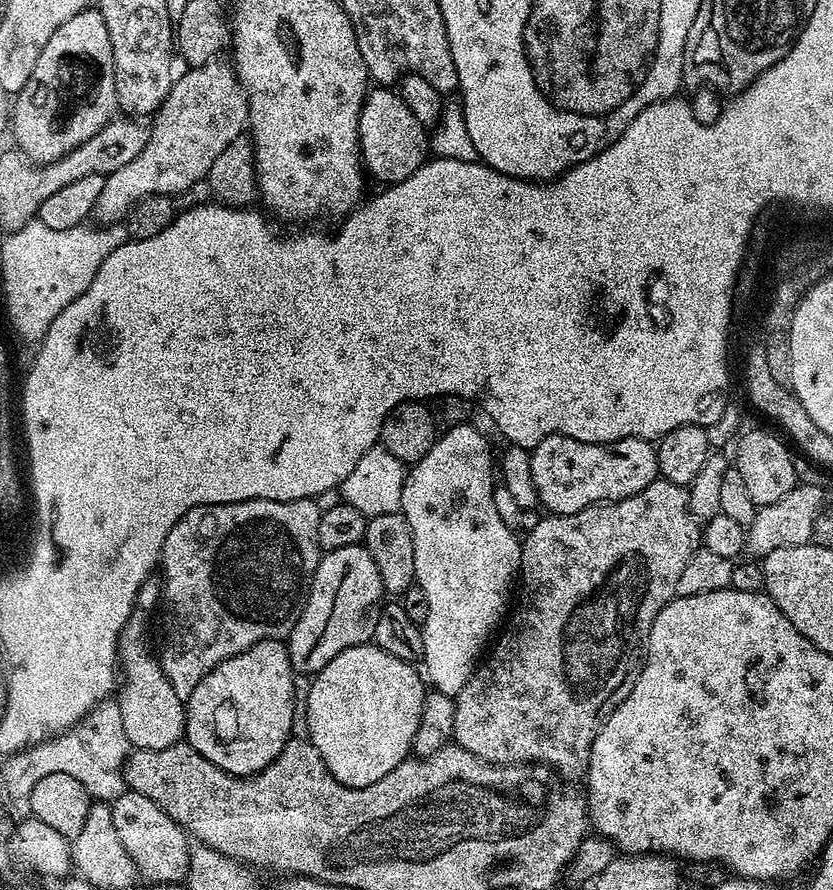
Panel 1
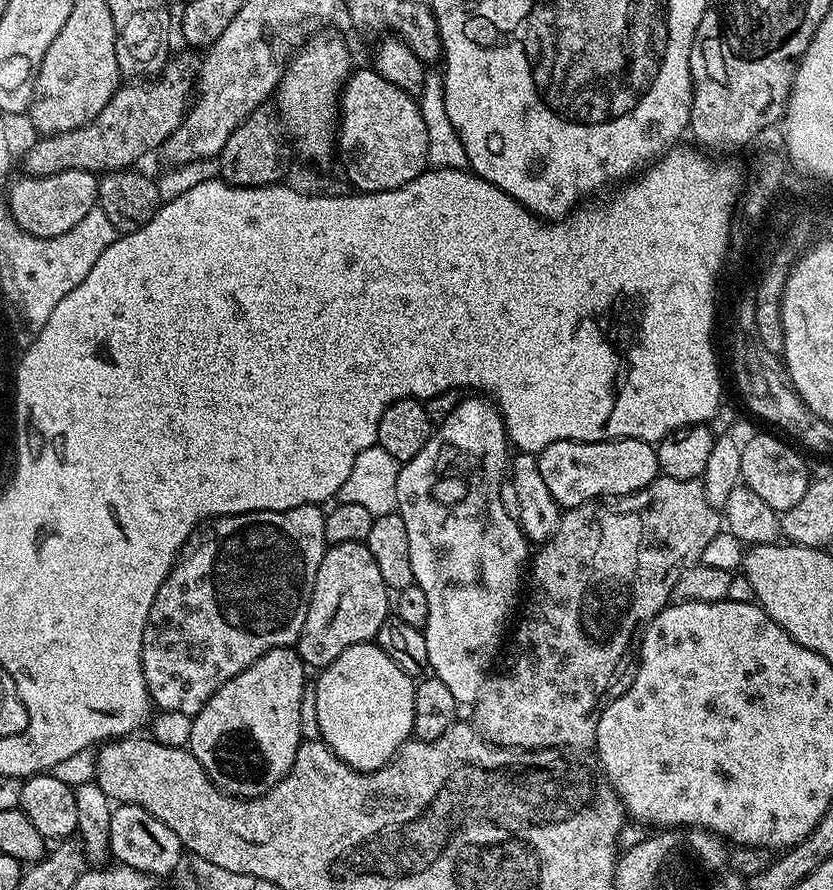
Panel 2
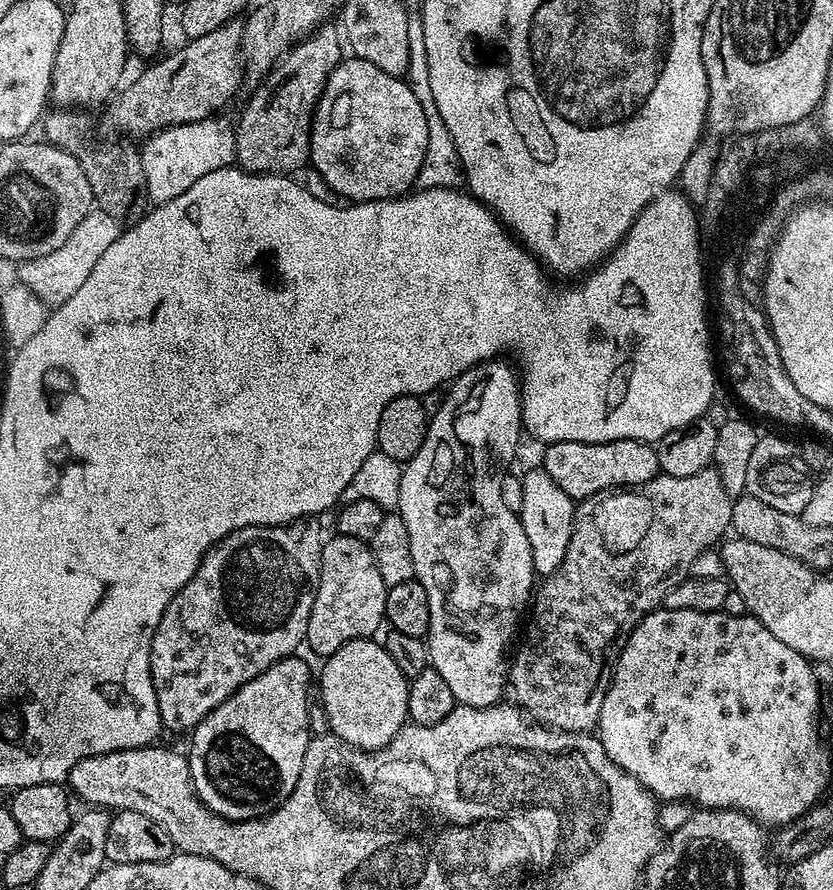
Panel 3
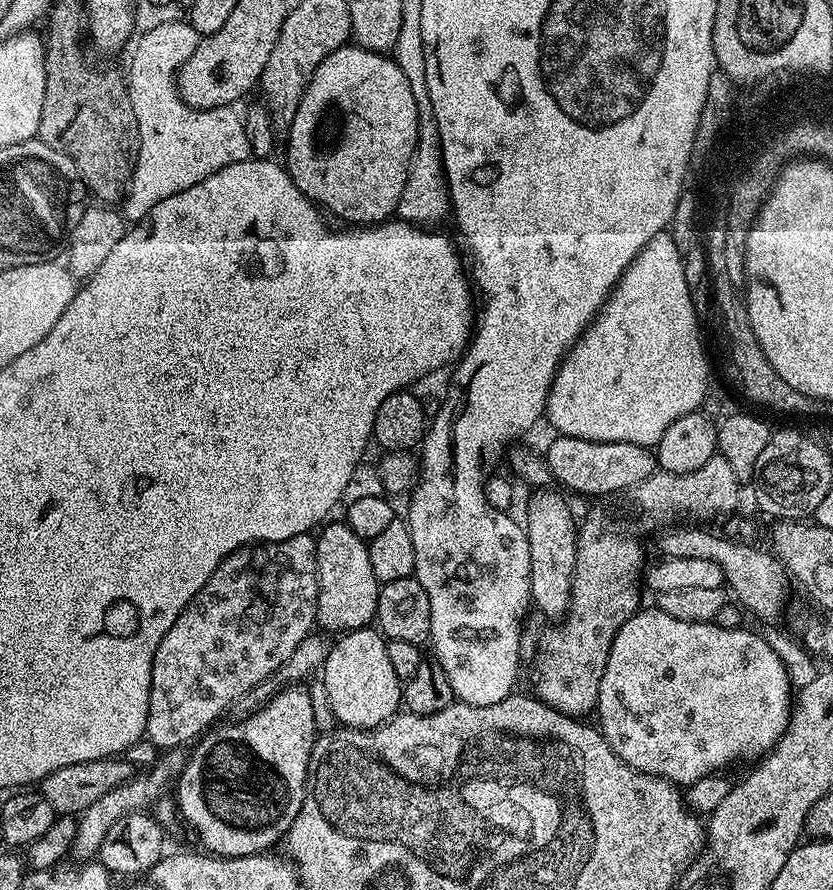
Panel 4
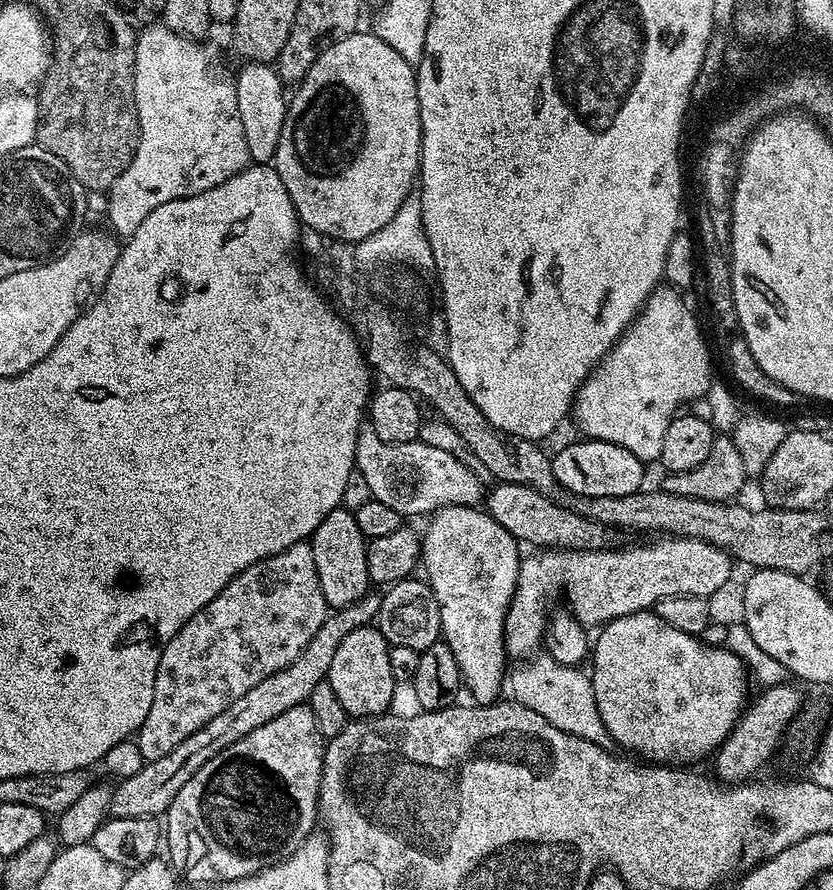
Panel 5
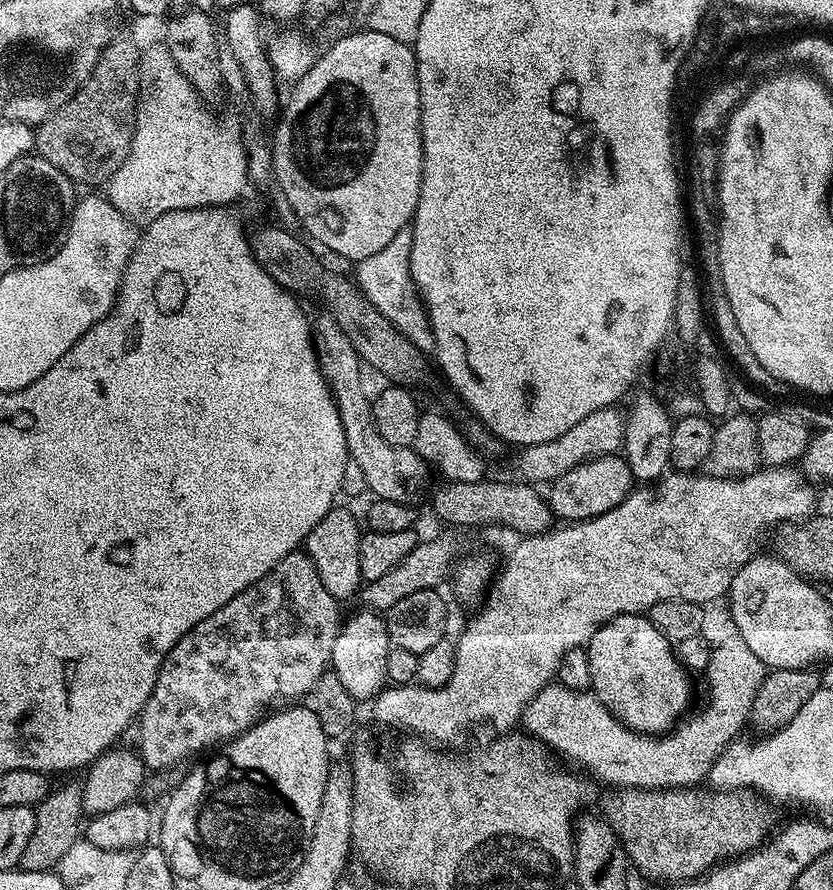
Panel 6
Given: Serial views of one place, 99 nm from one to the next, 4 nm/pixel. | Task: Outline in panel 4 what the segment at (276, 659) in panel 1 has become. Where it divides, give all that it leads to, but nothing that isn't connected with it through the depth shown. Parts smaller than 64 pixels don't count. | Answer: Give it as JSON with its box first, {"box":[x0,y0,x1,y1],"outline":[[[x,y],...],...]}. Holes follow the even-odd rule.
{"box":[174,683,318,858],"outline":[[[303,683],[281,688],[267,704],[260,705],[256,711],[240,719],[244,720],[237,724],[221,723],[199,737],[174,788],[174,803],[179,815],[183,823],[185,820],[196,831],[201,844],[199,847],[205,853],[223,858],[259,856],[275,849],[272,847],[287,837],[294,818],[298,818],[302,810],[304,791],[308,785],[310,754],[318,735],[310,694]]]}

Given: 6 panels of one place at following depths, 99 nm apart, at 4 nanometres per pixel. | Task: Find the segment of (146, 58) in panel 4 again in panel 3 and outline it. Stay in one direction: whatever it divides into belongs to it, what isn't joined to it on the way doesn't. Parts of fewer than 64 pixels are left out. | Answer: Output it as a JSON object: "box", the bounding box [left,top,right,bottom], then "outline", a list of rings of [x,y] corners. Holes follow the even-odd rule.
{"box":[140,116,235,203],"outline":[[[211,116],[194,123],[174,124],[145,139],[145,145],[140,148],[140,161],[146,174],[148,197],[153,203],[172,201],[203,175],[229,167],[235,161],[235,129],[220,118]]]}

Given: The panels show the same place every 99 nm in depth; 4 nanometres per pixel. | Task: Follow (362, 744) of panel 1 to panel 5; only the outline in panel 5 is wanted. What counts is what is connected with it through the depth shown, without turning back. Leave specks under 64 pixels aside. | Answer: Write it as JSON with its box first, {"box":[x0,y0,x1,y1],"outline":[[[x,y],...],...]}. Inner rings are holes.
{"box":[328,626,398,718],"outline":[[[375,626],[356,628],[346,638],[342,646],[334,653],[334,662],[330,662],[328,683],[338,696],[347,715],[352,718],[378,716],[389,711],[392,695],[398,691],[394,674],[390,674],[390,645],[380,629]]]}

